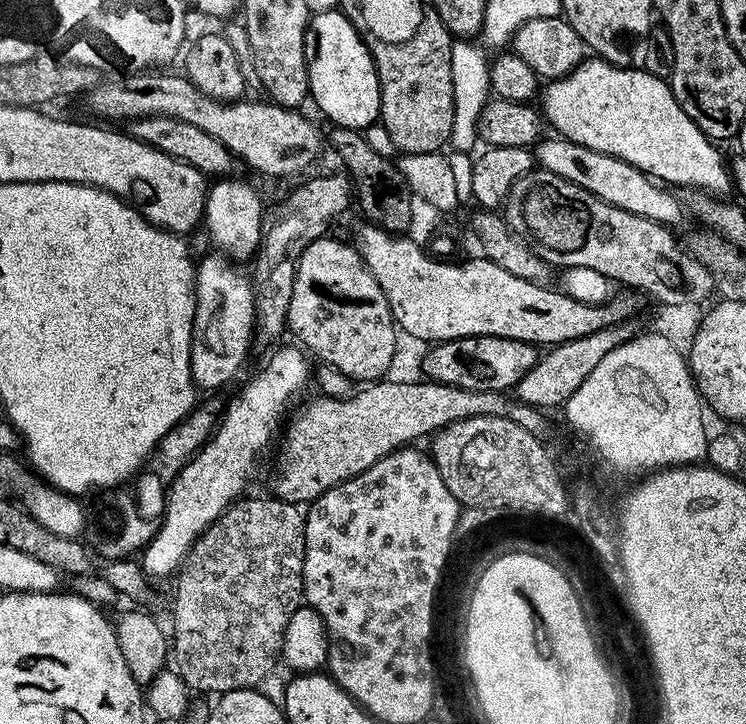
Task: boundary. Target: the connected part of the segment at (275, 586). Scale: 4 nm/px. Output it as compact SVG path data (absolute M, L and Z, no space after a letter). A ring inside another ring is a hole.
M241 498L233 502L214 523L205 530L188 551L188 557L180 566L175 577L176 601L172 604L172 624L176 627L174 636L174 660L177 660L180 677L188 683L189 689L196 692L216 692L223 694L239 688L256 688L267 678L281 659L284 651L284 631L290 626L290 618L302 607L304 600L304 518L305 513L295 503L288 503L277 498L270 500L248 500Z

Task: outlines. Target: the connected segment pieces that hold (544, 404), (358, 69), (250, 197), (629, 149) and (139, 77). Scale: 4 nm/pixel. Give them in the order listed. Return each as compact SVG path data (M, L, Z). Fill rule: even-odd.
M625 322L606 326L606 330L598 330L589 336L574 338L570 342L549 347L526 374L526 378L522 378L522 382L516 384L515 399L543 410L556 407L559 409L564 406L608 352L622 346L637 335L638 329L634 325L635 323Z
M343 11L317 12L308 21L304 53L308 63L308 91L311 103L320 107L320 112L335 127L363 130L373 127L380 115L380 83L372 55L359 32Z
M220 178L208 189L208 200L204 204L203 227L208 227L208 236L217 244L219 251L233 262L251 261L260 251L260 241L264 238L266 216L264 220L264 204L260 196L244 180L232 180L233 178Z
M586 58L578 65L578 67L565 76L560 76L556 80L547 81L542 88L542 96L544 92L544 108L542 107L542 116L545 121L552 123L551 131L564 137L565 140L573 140L582 146L586 146L590 150L598 150L602 154L610 154L616 156L619 160L624 160L628 164L633 164L639 172L647 172L649 176L657 181L663 182L665 185L681 184L684 188L701 188L702 191L708 192L704 194L720 194L716 192L724 192L730 188L730 168L720 157L720 152L715 143L704 135L702 130L698 130L698 126L694 126L694 122L690 122L690 118L682 110L682 106L678 106L678 102L672 93L672 86L668 80L658 78L654 74L645 72L643 67L621 66L619 64L609 64L607 60L599 58Z
M132 74L128 84L108 84L101 82L97 88L93 88L87 93L86 99L92 107L92 112L104 122L116 122L112 120L125 120L131 122L140 120L144 116L169 116L178 118L182 122L190 122L190 126L198 126L198 130L206 130L206 134L211 134L213 138L218 138L228 147L232 155L242 164L249 164L256 172L261 172L264 176L296 176L303 168L308 168L312 164L312 159L316 156L316 151L322 146L322 136L316 133L316 128L303 116L303 111L283 108L280 104L263 102L259 104L256 100L241 98L232 103L224 103L215 100L202 93L195 87L184 74L179 76L156 76L160 74Z

